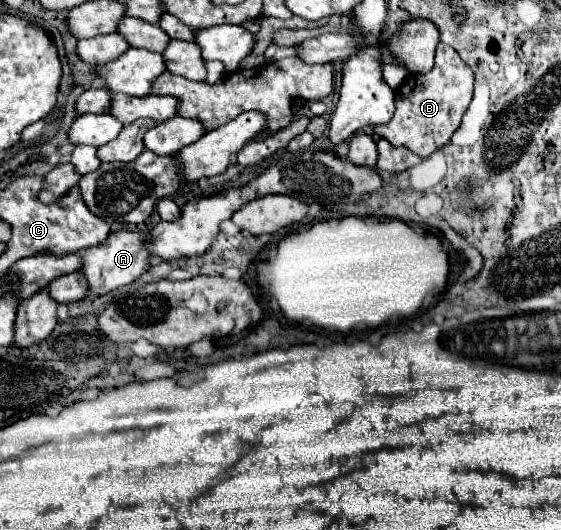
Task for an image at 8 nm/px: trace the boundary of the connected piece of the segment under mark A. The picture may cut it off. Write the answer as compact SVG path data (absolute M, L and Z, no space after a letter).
M128 230L112 232L110 238L106 240L106 246L86 248L80 254L82 266L78 272L84 274L84 278L88 282L88 296L104 296L104 294L116 290L120 286L132 284L136 278L140 278L142 272L148 270L150 254L142 246L146 236L148 236L148 232L128 232Z

